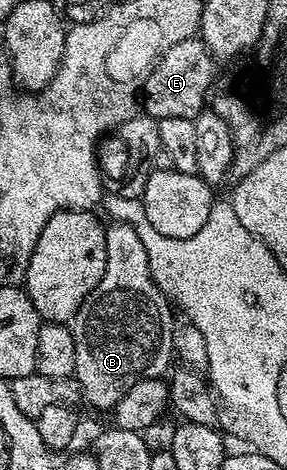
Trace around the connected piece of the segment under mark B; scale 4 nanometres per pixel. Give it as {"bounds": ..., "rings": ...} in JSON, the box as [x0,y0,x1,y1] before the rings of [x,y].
{"bounds":[71,221,175,411],"rings":[[[114,221],[106,227],[105,243],[107,244],[107,263],[104,265],[103,276],[100,278],[99,284],[92,289],[87,298],[80,305],[79,312],[73,318],[71,329],[73,331],[73,343],[75,344],[75,374],[78,387],[81,389],[82,399],[84,398],[93,406],[108,411],[113,405],[127,394],[128,389],[133,388],[140,380],[149,378],[162,377],[169,369],[170,362],[173,361],[173,324],[175,315],[172,314],[172,305],[168,297],[158,288],[157,282],[154,281],[150,272],[150,261],[147,260],[147,250],[143,246],[143,242],[139,238],[136,230],[128,221]]]}

